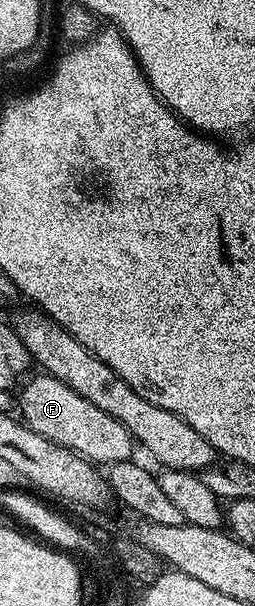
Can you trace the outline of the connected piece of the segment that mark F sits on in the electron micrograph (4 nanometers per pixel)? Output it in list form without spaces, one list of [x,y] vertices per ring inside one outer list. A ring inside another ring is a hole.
[[[36,374],[35,378],[27,377],[21,383],[22,395],[19,393],[16,398],[21,421],[29,426],[32,432],[70,449],[93,464],[129,462],[135,457],[136,441],[124,424],[96,408],[91,401],[84,400],[84,397],[77,395],[68,384],[61,383],[50,374]]]

